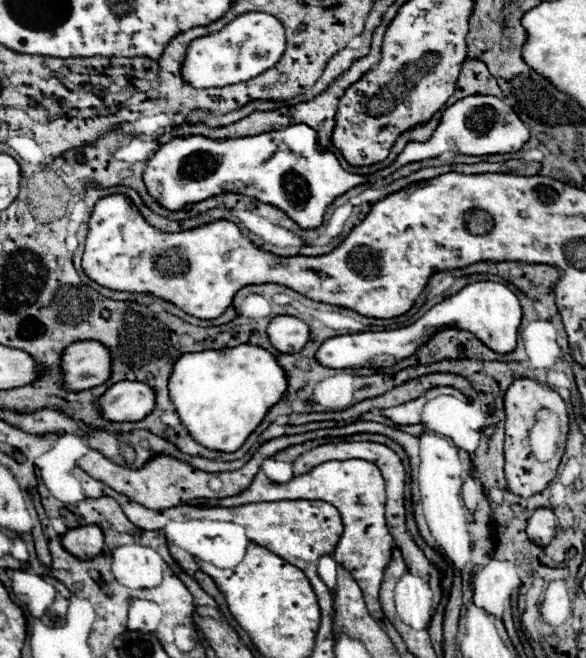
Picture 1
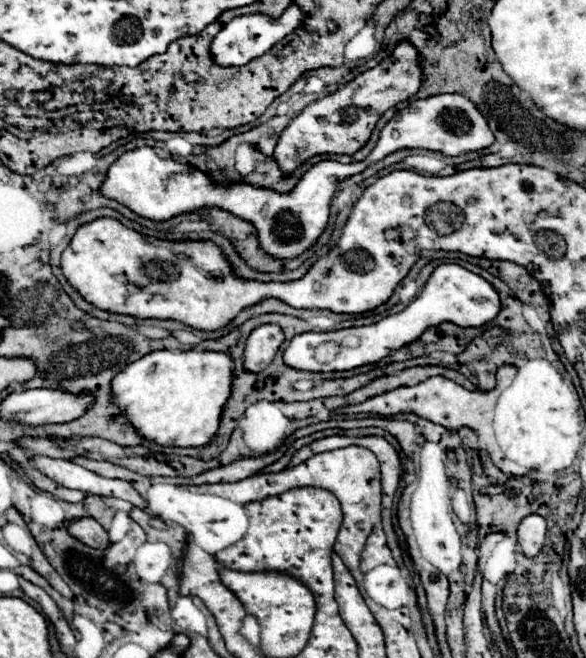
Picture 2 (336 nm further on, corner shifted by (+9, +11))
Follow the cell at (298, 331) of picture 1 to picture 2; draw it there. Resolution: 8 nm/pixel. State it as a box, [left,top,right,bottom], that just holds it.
[245,323,285,373]

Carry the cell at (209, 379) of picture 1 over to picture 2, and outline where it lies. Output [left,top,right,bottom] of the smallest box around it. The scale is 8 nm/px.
[113,351,233,447]

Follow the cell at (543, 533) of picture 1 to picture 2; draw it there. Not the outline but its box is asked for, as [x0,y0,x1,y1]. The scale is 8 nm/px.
[517,515,547,557]

